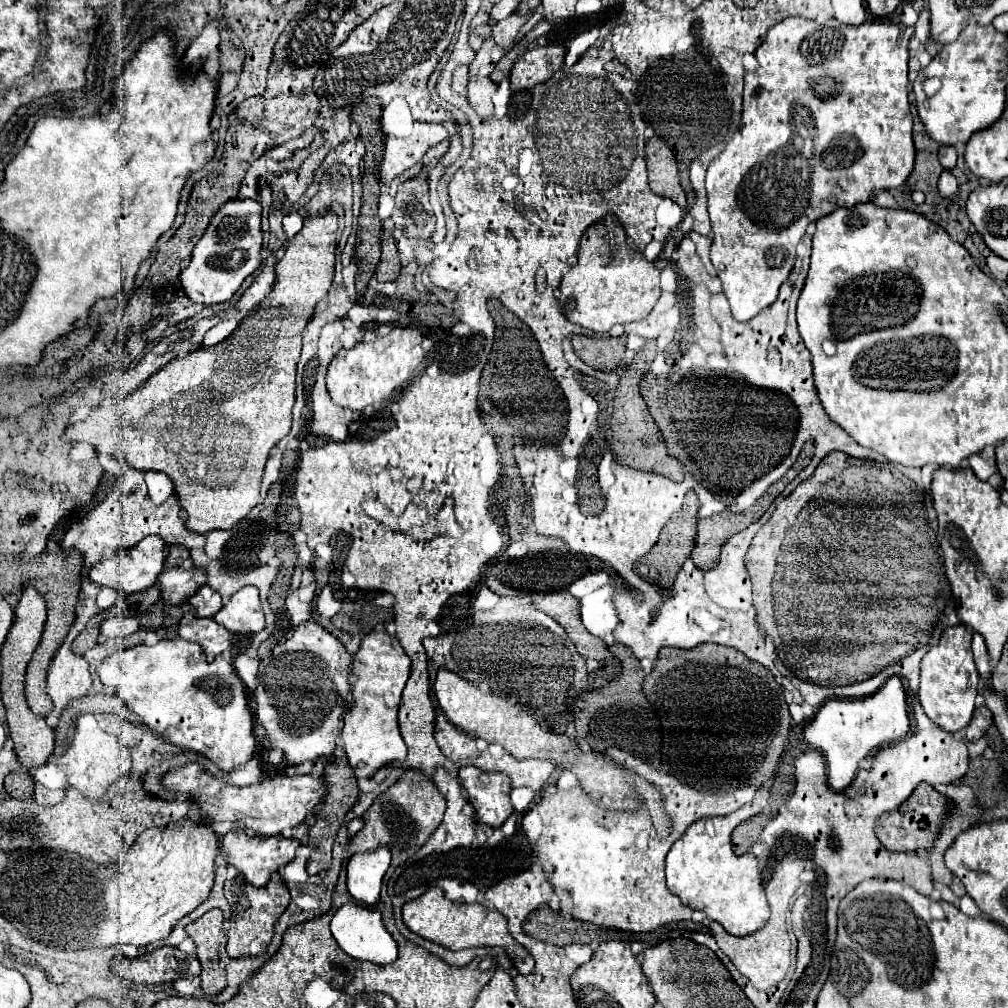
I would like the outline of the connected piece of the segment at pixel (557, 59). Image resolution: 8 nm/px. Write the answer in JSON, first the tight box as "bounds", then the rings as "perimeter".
{"bounds":[511,44,565,90],"perimeter":[[[547,44],[527,50],[511,70],[511,88],[525,90],[533,88],[539,82],[551,78],[565,60],[565,46],[563,44]]]}

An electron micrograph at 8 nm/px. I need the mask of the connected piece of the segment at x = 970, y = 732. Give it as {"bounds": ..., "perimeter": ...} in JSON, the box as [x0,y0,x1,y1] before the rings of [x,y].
{"bounds":[967,706,993,742],"perimeter":[[[985,706],[977,708],[967,726],[967,740],[971,740],[971,742],[979,740],[989,730],[991,724],[993,724],[993,716],[989,714],[989,708],[985,708]]]}

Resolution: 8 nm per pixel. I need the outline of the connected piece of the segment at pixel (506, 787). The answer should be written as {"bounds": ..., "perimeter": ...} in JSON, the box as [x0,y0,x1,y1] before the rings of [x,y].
{"bounds":[459,766,513,828],"perimeter":[[[463,766],[459,778],[481,824],[497,828],[513,814],[513,804],[509,800],[511,780],[507,774]]]}

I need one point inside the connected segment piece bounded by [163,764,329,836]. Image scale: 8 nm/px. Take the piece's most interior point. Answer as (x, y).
(266, 808)

